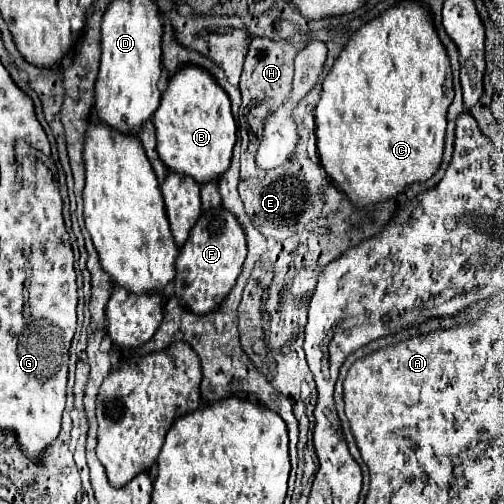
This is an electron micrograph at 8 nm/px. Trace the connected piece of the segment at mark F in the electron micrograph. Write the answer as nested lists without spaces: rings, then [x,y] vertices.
[[[222,205],[204,211],[196,225],[192,227],[188,241],[184,243],[176,259],[174,277],[176,297],[182,299],[192,313],[204,315],[214,311],[236,283],[244,259],[246,259],[246,239],[236,217]]]

